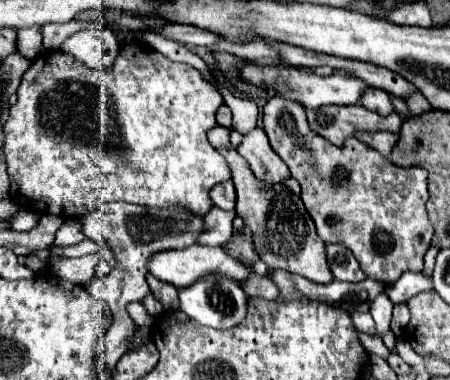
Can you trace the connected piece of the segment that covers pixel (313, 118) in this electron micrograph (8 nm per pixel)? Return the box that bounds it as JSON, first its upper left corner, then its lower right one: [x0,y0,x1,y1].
[307,104,401,146]

